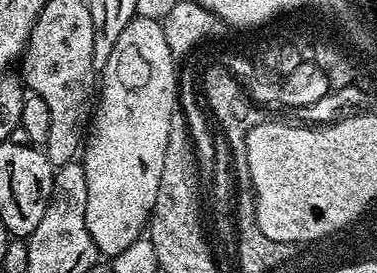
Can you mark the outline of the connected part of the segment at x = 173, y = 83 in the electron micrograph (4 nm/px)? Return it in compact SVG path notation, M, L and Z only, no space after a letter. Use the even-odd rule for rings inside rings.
M135 17L129 21L127 28L115 40L115 48L111 48L111 56L107 56L107 64L99 71L99 97L95 102L95 109L91 125L87 131L83 147L83 165L87 178L87 232L91 232L91 240L97 245L98 255L116 256L123 252L123 248L131 248L137 238L146 233L149 225L149 215L153 213L155 196L159 196L159 176L163 172L163 156L167 153L167 132L171 132L171 116L178 113L179 97L177 98L177 82L179 83L179 62L167 48L167 36L163 36L161 22Z

